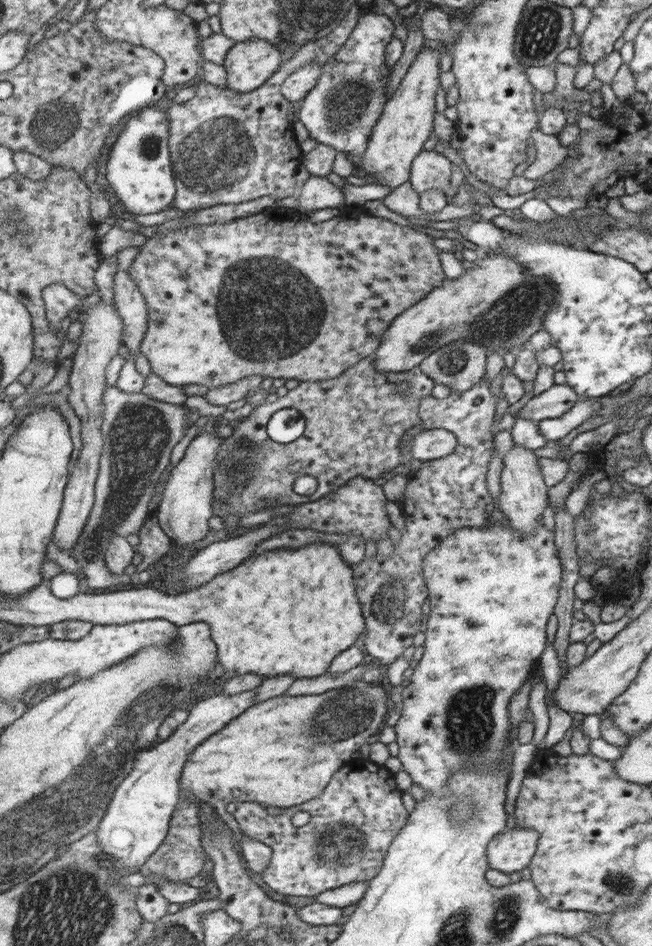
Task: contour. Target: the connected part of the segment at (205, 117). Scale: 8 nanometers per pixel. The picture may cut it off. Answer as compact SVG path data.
M355 4L343 19L343 22L325 38L306 44L291 60L281 63L279 70L263 86L259 86L253 92L237 92L229 88L218 87L211 84L207 98L195 96L181 104L171 104L168 109L170 114L170 153L172 154L173 169L177 178L177 196L175 196L174 208L180 211L199 211L223 204L241 204L243 202L270 196L273 201L279 201L287 196L297 196L295 186L295 174L299 166L304 162L304 154L301 144L289 134L289 160L287 160L287 130L289 128L289 110L295 106L287 100L282 93L282 84L289 76L295 74L310 62L326 64L326 62L347 42L349 35L357 26L362 6Z

